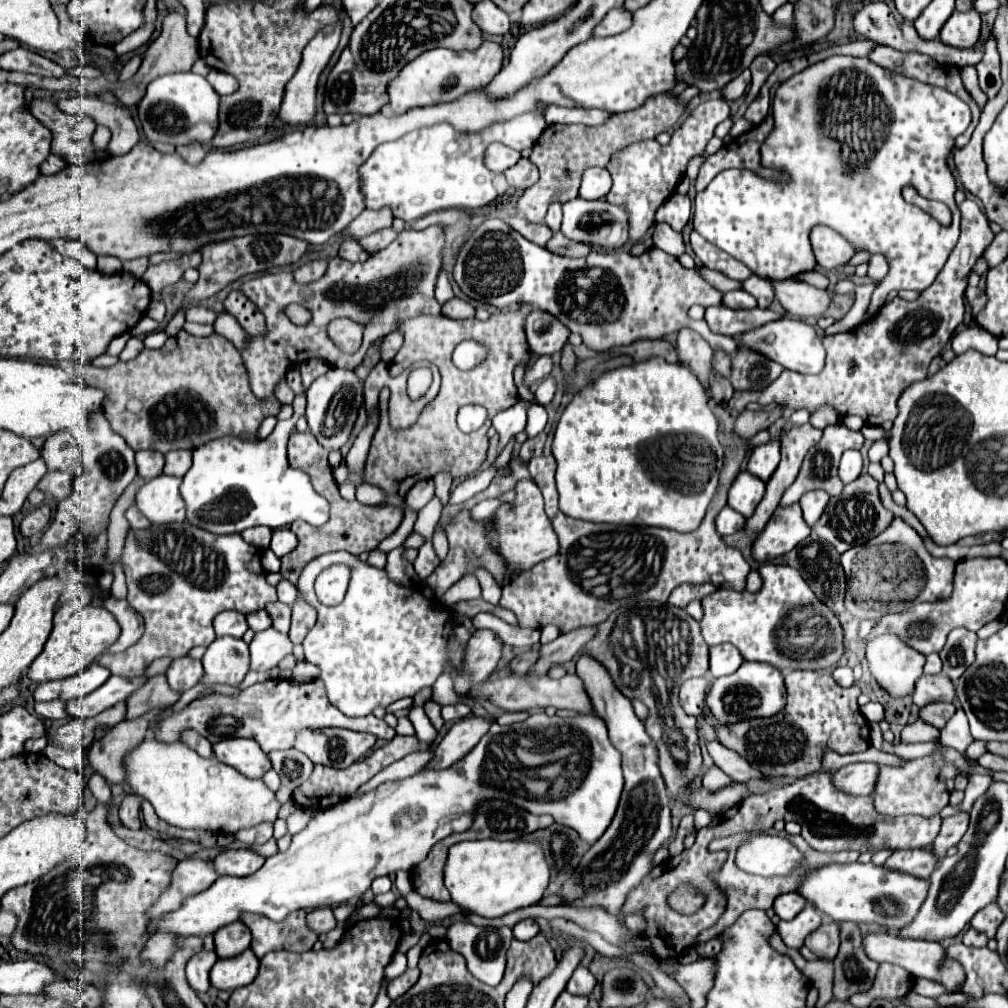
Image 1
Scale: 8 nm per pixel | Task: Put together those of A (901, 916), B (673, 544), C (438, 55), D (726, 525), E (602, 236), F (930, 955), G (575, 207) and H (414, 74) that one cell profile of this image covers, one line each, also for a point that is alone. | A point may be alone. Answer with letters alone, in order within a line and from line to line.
A
B
C H
D
E G
F

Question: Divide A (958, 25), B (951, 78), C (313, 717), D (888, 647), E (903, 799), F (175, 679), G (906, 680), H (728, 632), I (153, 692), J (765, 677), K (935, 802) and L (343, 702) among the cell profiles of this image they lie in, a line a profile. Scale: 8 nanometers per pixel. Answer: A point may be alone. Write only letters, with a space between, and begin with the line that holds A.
A
B
C
D G
E K
F
H
I
J
L

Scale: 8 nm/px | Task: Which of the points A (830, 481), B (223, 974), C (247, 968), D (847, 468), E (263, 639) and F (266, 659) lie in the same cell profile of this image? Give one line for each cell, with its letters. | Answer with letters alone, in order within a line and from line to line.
A
B C
D
E F

